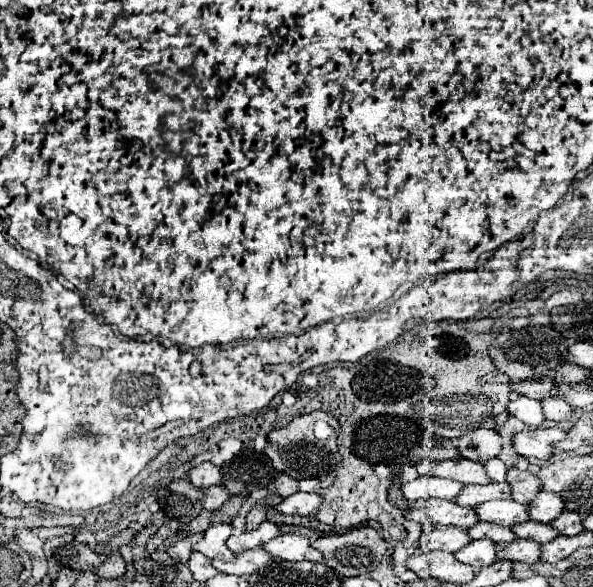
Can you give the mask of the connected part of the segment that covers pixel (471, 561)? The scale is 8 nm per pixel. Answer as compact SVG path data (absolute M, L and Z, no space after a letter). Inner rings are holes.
M471 540L465 548L461 548L455 556L459 562L473 566L475 570L481 570L485 566L491 566L497 562L497 544L489 540Z

